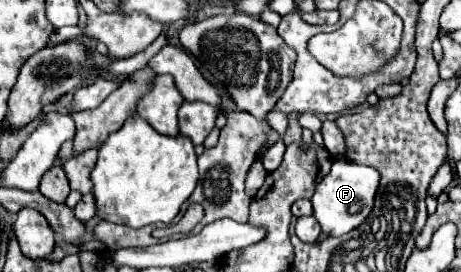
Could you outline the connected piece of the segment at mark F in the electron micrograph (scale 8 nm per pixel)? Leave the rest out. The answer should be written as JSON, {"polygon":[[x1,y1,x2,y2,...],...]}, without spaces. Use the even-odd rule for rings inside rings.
{"polygon":[[348,159,334,161,330,173,318,183,316,193,312,195,314,217,318,219,322,233,330,237,340,237,356,229,372,213,378,185,380,185,380,173,374,167,358,165]]}

